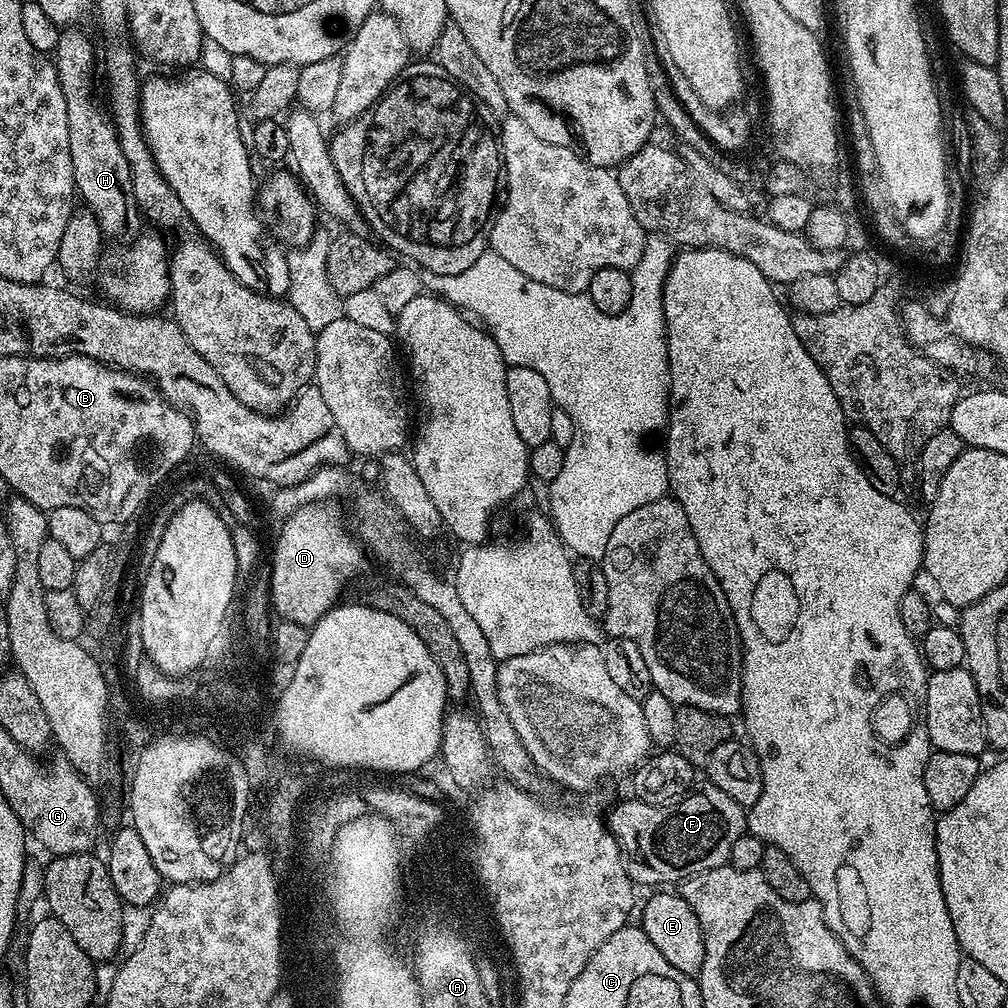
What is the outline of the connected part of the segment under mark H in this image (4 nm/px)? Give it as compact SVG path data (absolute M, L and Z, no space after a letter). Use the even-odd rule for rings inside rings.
M76 26L61 31L54 53L54 63L62 94L66 98L66 122L70 130L70 162L74 166L74 182L79 199L98 218L98 226L105 237L124 240L141 231L142 217L136 207L134 190L130 182L130 166L122 154L116 128L109 113L96 105L92 97L92 67L97 67L98 56L92 53L92 40Z

